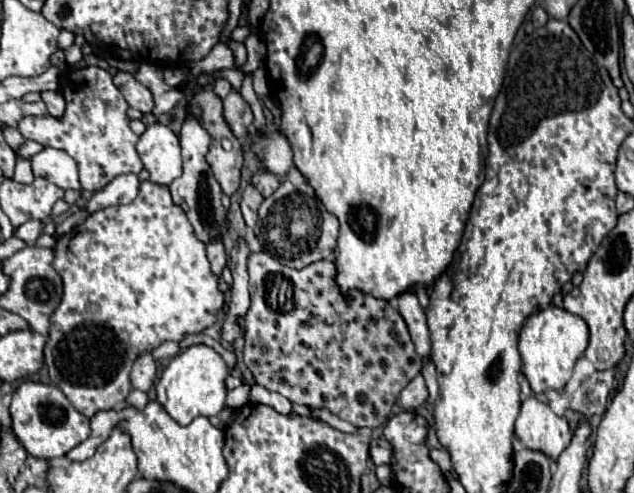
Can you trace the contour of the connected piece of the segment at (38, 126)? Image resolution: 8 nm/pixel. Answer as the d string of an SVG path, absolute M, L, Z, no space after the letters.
M97 66L67 70L61 82L61 94L67 102L67 112L61 120L51 116L33 118L27 116L19 122L19 130L27 140L35 140L49 148L65 150L79 164L79 180L83 190L97 192L121 174L139 174L143 162L137 156L135 144L139 136L133 134L127 120L127 108L121 90L113 84L113 76Z

